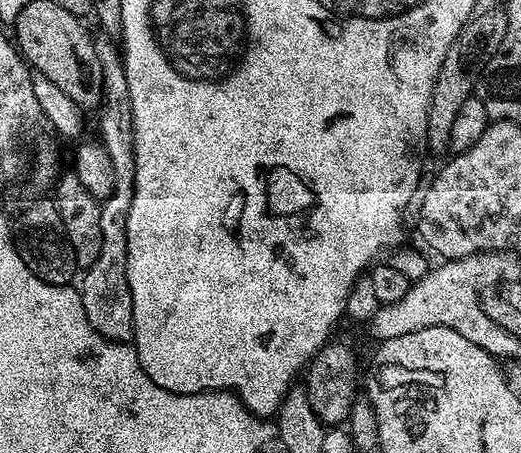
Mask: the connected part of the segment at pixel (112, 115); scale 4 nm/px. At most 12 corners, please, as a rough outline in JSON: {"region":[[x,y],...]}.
{"region":[[98,38],[97,127],[115,169],[101,203],[103,249],[79,279],[87,321],[112,343],[133,338],[127,213],[133,122],[118,48]]}

